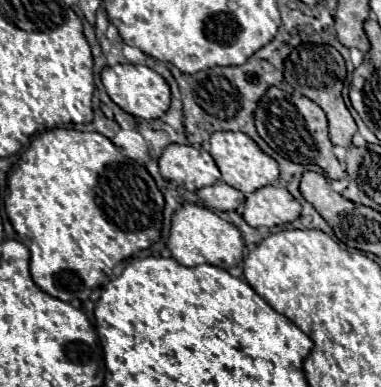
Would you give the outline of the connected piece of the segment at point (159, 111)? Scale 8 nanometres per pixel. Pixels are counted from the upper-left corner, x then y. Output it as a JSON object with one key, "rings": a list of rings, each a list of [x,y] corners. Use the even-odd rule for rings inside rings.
{"rings":[[[115,64],[115,66],[105,66],[101,70],[101,82],[109,94],[109,98],[123,108],[125,112],[129,112],[131,116],[143,118],[143,120],[153,120],[159,118],[167,112],[169,104],[171,104],[171,92],[167,82],[153,72],[151,68],[143,66],[143,64]]]}

